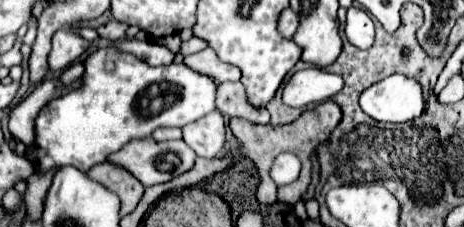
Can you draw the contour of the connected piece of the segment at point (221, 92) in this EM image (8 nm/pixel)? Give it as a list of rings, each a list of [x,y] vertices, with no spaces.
[[[221,82],[217,86],[215,106],[223,116],[245,118],[253,124],[269,124],[269,112],[253,108],[249,104],[245,88],[241,86],[241,82]]]

